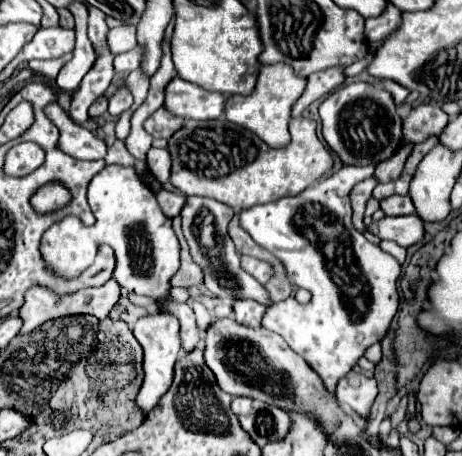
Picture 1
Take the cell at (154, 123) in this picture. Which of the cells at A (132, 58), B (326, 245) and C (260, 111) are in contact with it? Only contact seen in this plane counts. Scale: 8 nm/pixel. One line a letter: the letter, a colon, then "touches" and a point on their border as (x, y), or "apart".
A: apart
B: apart
C: apart

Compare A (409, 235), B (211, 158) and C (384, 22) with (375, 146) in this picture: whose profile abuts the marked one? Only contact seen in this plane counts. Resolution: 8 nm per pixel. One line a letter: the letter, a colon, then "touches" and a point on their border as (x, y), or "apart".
A: apart
B: touches (326, 145)
C: apart

